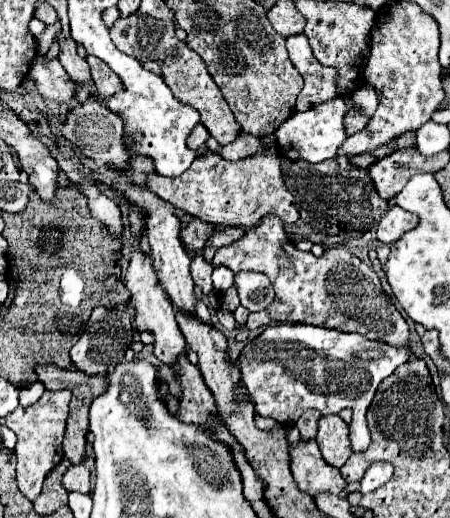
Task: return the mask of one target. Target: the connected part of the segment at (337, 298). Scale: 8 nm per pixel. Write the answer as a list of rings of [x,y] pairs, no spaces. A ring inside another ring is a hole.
[[[272,216],[264,218],[260,226],[246,230],[240,240],[220,248],[212,260],[214,268],[224,264],[234,272],[262,272],[270,278],[276,292],[274,302],[262,312],[248,316],[246,326],[250,330],[274,322],[312,324],[340,332],[358,332],[370,340],[382,340],[392,346],[410,346],[408,324],[382,290],[378,274],[370,266],[344,248],[326,248],[320,258],[310,252],[300,252],[286,240],[286,232],[278,220],[280,218]]]

